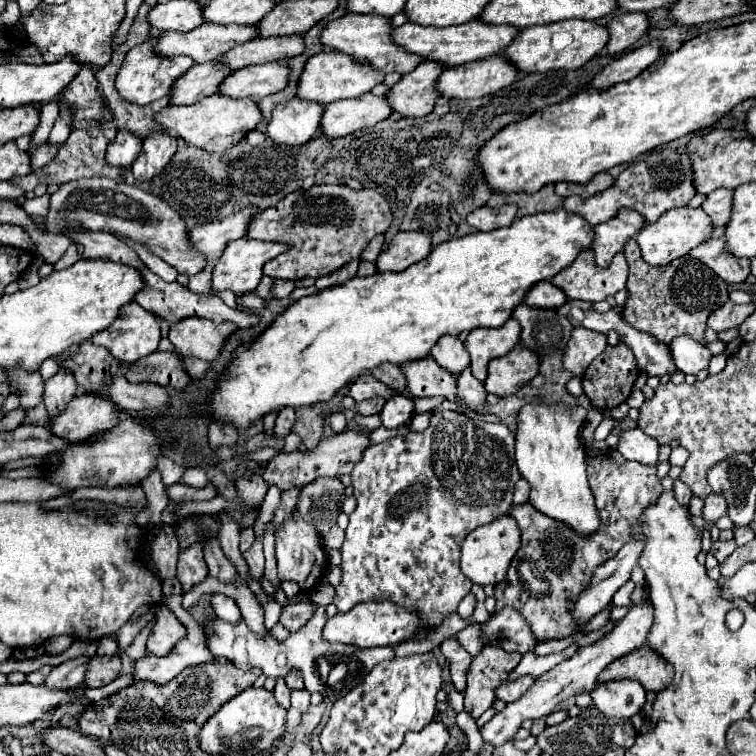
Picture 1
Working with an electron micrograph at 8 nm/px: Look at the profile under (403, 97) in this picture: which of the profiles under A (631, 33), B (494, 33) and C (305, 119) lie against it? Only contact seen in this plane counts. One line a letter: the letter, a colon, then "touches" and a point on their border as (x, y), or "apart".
A: apart
B: touches (436, 61)
C: apart

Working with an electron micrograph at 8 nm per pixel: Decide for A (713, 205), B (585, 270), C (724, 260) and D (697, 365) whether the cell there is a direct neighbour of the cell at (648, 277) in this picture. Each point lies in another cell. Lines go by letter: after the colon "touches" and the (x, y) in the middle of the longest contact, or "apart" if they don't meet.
A: apart
B: touches (627, 269)
C: touches (709, 267)
D: touches (688, 336)

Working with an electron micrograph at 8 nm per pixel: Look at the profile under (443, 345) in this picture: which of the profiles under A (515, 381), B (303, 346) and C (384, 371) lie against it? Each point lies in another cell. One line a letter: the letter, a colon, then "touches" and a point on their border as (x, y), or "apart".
A: apart
B: touches (440, 337)
C: apart

